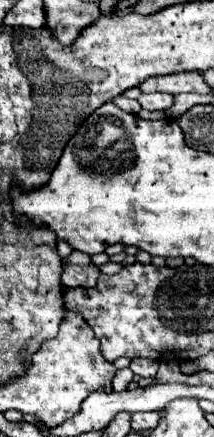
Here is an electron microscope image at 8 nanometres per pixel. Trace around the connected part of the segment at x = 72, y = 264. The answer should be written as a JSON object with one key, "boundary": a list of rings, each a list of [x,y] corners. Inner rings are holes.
{"boundary":[[[72,252],[68,258],[64,258],[64,272],[62,272],[62,284],[66,288],[92,288],[96,286],[96,280],[100,276],[98,268],[92,264],[92,272],[84,272],[84,268],[88,268],[90,256],[82,254],[82,252]]]}

